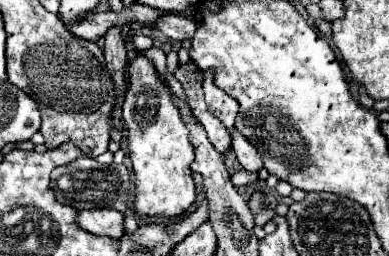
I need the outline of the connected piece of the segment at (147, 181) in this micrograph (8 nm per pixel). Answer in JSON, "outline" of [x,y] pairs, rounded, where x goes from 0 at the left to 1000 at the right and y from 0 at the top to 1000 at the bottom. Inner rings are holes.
{"outline":[[[352,215],[332,254],[332,340],[316,402],[316,473],[326,496],[332,613],[347,684],[342,824],[362,848],[460,848],[501,793],[506,770],[486,652],[501,598],[481,535],[486,512],[476,512],[465,449],[445,418],[440,363],[429,355],[424,324],[404,309],[398,254],[368,215]]]}

